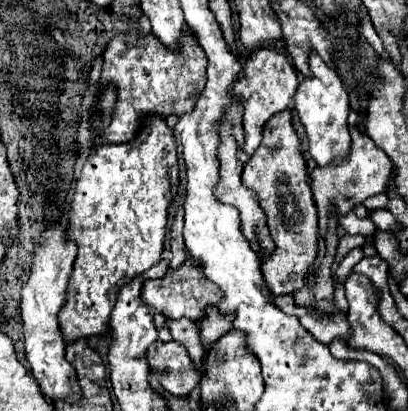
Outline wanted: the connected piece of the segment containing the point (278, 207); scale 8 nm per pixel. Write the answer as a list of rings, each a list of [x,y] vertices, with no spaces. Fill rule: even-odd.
[[[290,110],[278,112],[264,126],[262,144],[246,162],[242,184],[256,192],[258,204],[266,214],[270,236],[276,244],[272,252],[262,254],[264,280],[274,296],[292,296],[308,284],[308,270],[318,254],[318,212],[308,186],[306,160],[292,128]]]

